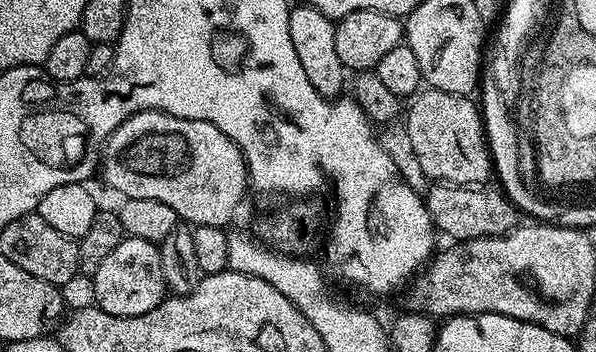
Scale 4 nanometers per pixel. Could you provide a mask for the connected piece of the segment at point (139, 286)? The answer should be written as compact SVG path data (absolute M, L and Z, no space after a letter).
M127 236L121 242L121 246L116 246L111 253L105 257L105 262L97 266L93 274L95 280L95 300L94 303L102 312L117 314L118 316L140 316L145 314L145 310L153 310L165 298L167 283L161 274L161 254L159 245L153 242L145 242L145 238L133 238Z

